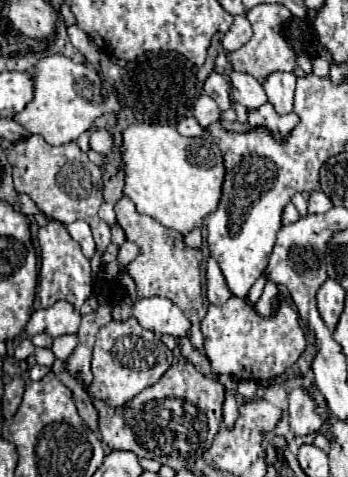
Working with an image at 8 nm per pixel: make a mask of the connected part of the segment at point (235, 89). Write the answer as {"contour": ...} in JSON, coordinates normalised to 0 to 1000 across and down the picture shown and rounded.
{"contour":[[[667,151],[661,176],[667,176],[667,210],[690,214],[713,231],[764,218],[764,193],[730,159],[707,151]]]}

